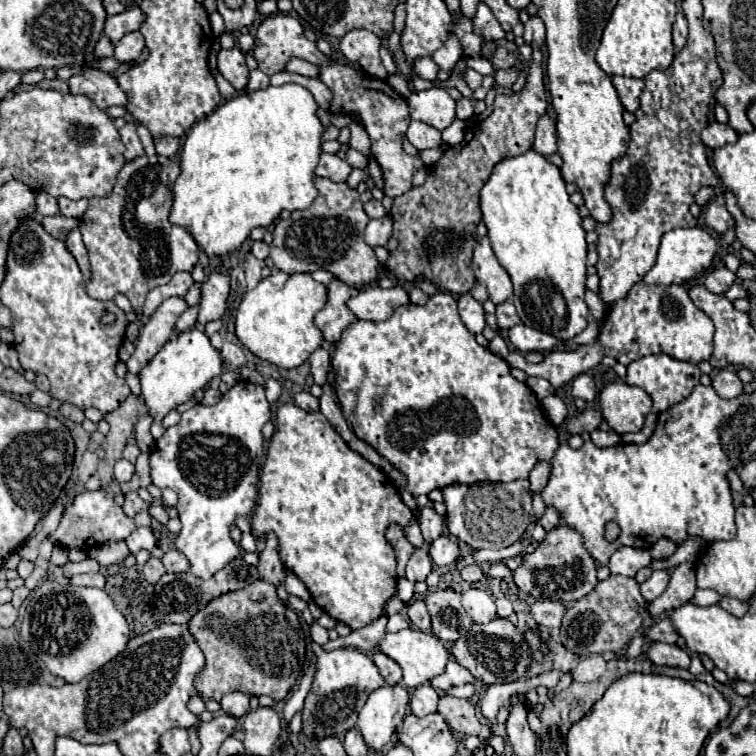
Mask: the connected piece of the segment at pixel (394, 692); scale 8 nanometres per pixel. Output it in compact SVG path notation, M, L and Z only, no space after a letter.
M384 685L368 695L368 701L358 715L358 731L368 747L380 751L390 743L396 725L402 721L408 707L408 691L404 685Z

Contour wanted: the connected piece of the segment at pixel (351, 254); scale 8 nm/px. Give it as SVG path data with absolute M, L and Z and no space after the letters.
M316 177L318 197L304 211L292 211L288 221L280 219L274 227L274 241L270 245L270 259L286 273L312 273L316 269L332 271L350 287L364 289L378 279L378 259L372 247L364 241L368 215L362 209L360 193L346 183L334 183Z

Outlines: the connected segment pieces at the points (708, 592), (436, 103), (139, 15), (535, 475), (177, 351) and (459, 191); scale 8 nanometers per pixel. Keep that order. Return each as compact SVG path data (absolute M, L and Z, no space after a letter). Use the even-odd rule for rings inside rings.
M698 589L692 601L696 601L696 605L714 605L714 603L718 603L720 599L722 599L722 597L720 597L716 591L712 591L712 589Z
M444 89L412 91L406 101L412 119L424 121L438 131L444 131L456 119L456 101Z
M134 7L130 11L124 11L124 13L118 13L118 15L110 15L106 19L106 27L104 27L104 35L110 37L112 43L120 41L126 33L132 33L136 31L146 19L146 13L140 9L140 7Z
M538 463L532 471L530 471L530 493L540 493L544 489L544 485L548 483L548 475L550 475L550 465L548 463Z
M192 327L188 331L184 331L182 335L170 339L162 351L140 371L140 383L142 383L142 399L146 403L148 413L154 417L154 425L152 425L152 437L160 439L162 433L166 431L162 427L162 417L176 409L180 403L192 399L194 391L202 389L204 385L208 385L208 381L216 375L222 373L224 361L220 357L220 351L212 347L210 339L206 337L204 331L200 331L198 327Z
M534 51L524 89L518 95L498 95L492 113L470 129L470 137L458 147L458 153L456 147L446 149L438 163L432 165L430 179L424 185L392 201L390 217L394 221L398 247L390 253L388 267L398 281L426 279L454 295L472 289L476 281L472 251L476 247L476 225L482 219L480 189L500 159L516 157L532 147L536 123L548 107L542 77L542 51Z

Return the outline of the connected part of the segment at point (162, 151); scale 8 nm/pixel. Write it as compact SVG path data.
M164 137L156 141L156 153L164 157L174 157L180 149L180 139L178 137Z

